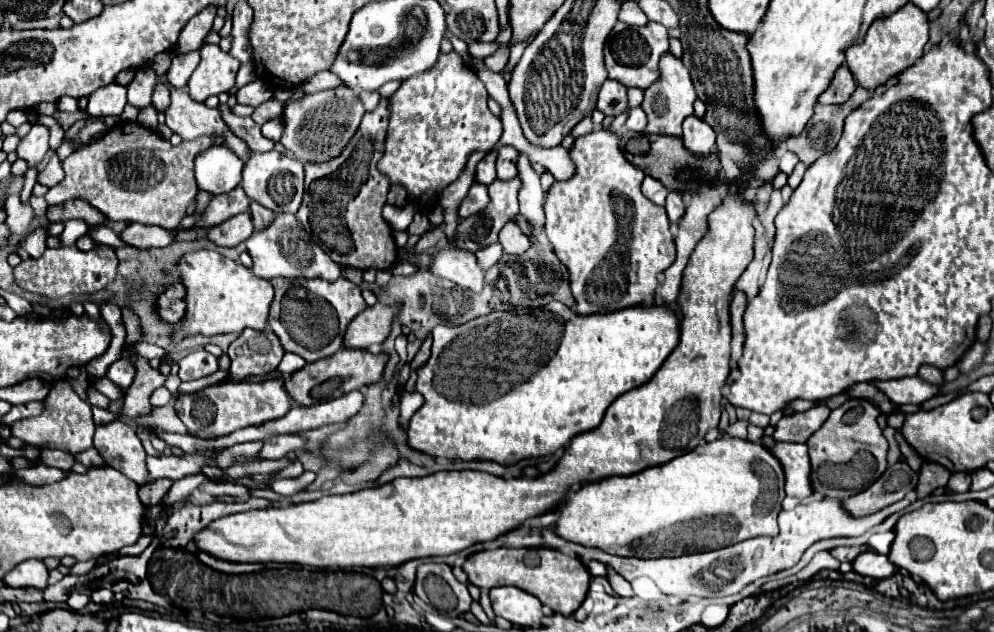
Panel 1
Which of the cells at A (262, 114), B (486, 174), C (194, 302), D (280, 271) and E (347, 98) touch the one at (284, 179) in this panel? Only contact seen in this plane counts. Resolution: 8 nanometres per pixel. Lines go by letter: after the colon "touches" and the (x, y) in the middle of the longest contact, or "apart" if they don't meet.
A: apart
B: apart
C: apart
D: touches (286, 213)
E: touches (298, 159)

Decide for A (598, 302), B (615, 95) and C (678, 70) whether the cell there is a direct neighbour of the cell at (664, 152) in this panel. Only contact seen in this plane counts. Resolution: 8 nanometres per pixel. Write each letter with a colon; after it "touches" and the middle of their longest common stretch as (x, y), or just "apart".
A: touches (636, 164)
B: apart
C: touches (665, 134)

